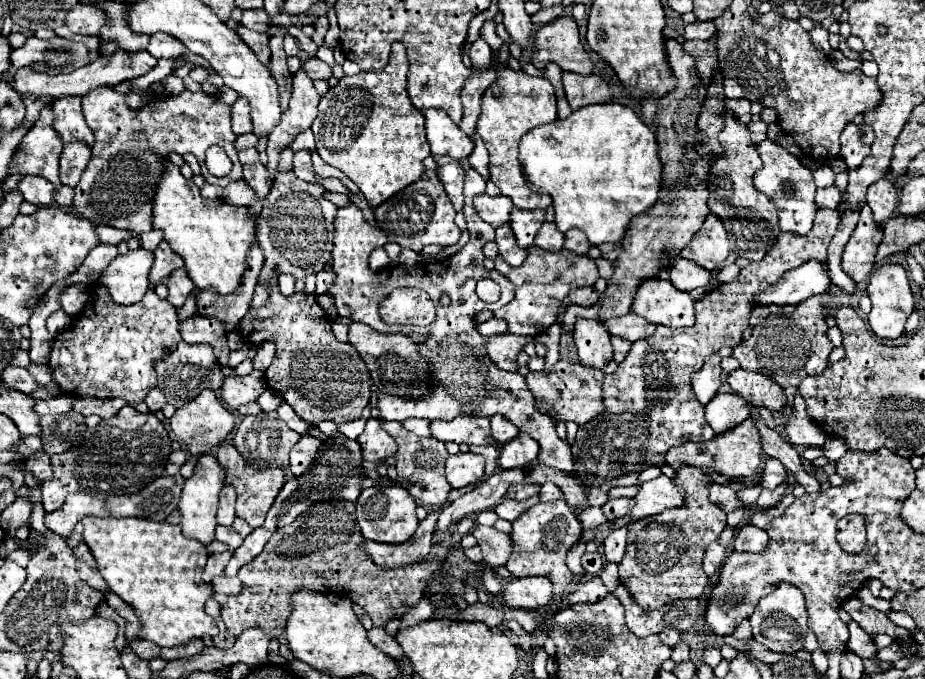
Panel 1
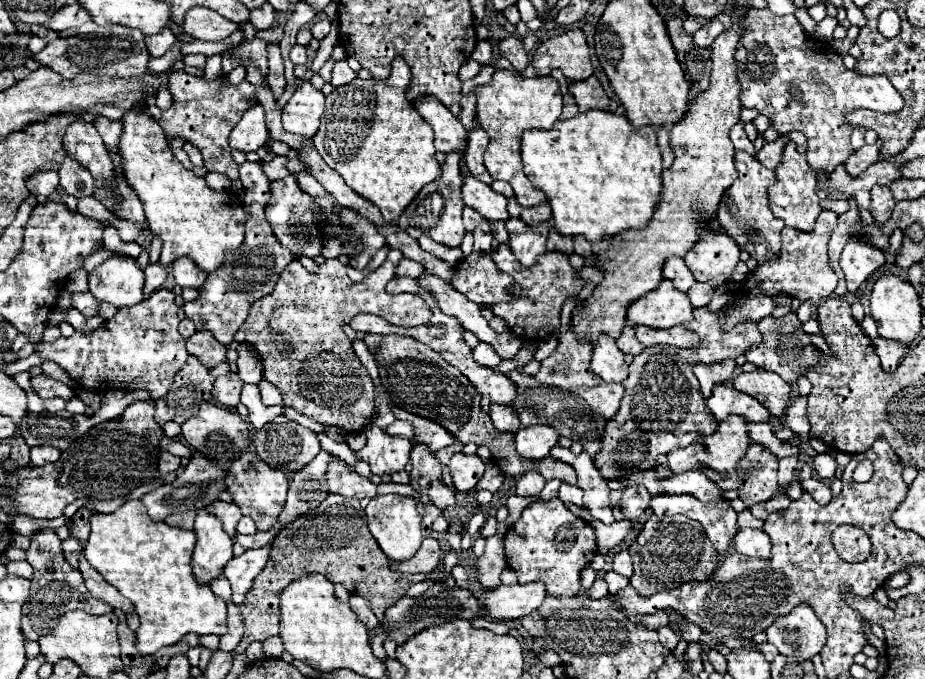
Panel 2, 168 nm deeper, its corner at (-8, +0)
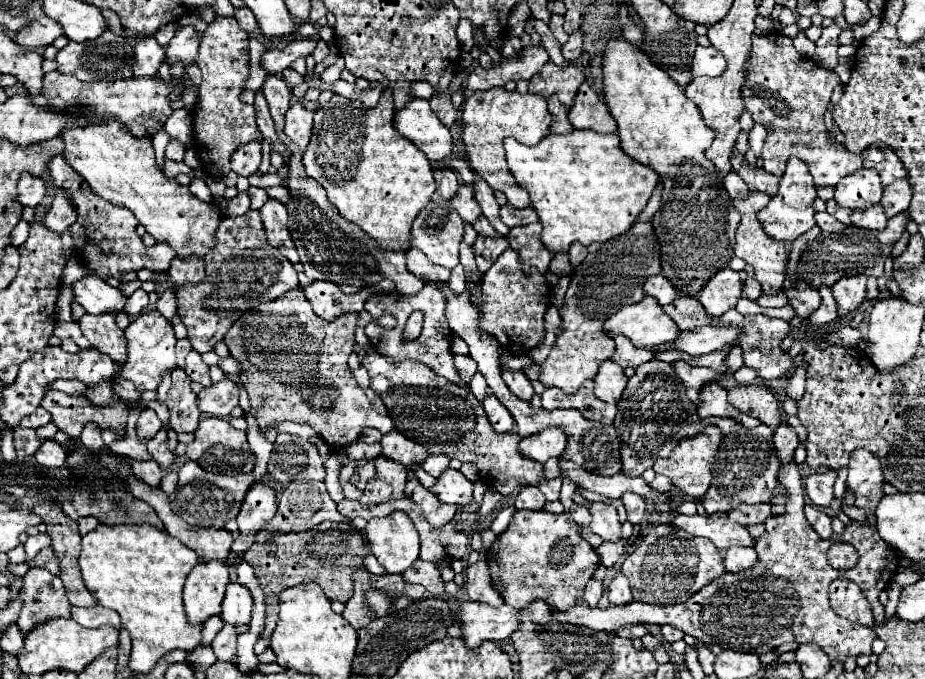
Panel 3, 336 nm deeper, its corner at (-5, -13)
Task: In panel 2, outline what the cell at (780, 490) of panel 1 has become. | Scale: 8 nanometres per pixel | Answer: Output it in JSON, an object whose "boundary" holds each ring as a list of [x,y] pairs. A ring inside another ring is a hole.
{"boundary":[[[784,457],[780,459],[780,469],[778,469],[778,485],[786,487],[794,481],[794,471],[796,471],[798,457]]]}

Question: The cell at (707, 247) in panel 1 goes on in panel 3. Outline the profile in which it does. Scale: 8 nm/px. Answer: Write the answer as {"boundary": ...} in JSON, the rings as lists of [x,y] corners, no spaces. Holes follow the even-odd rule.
{"boundary":[[[725,268],[721,272],[717,272],[703,288],[701,294],[697,296],[697,300],[703,304],[705,312],[711,316],[721,316],[727,310],[735,308],[737,300],[741,298],[743,292],[743,284],[737,272],[733,272],[731,268]]]}

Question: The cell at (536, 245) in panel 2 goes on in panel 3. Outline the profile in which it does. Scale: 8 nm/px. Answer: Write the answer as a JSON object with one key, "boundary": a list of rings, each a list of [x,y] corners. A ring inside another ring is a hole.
{"boundary":[[[537,222],[529,226],[517,226],[509,234],[509,244],[519,254],[521,264],[535,266],[541,274],[545,274],[555,254],[543,246],[539,234],[541,234],[541,224]]]}

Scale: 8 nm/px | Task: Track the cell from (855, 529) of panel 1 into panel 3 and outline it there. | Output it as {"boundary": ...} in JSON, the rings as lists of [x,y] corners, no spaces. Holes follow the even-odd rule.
{"boundary":[[[835,542],[827,552],[827,556],[829,556],[829,564],[837,570],[849,570],[853,568],[853,564],[857,564],[857,550],[851,544]]]}

